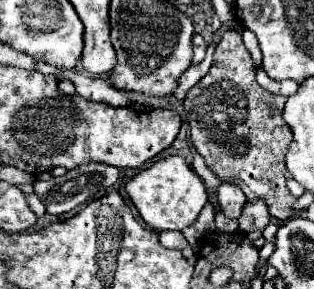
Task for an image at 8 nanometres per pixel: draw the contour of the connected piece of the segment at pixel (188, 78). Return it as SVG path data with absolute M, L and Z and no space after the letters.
M212 44L211 47L207 49L207 57L205 57L201 63L191 65L191 67L183 73L183 77L181 77L181 81L179 81L179 87L175 89L175 97L177 97L177 99L183 99L183 97L187 95L187 91L189 91L199 79L203 79L203 77L207 75L207 71L209 71L209 67L211 67L211 61L213 61L214 49L215 44Z

